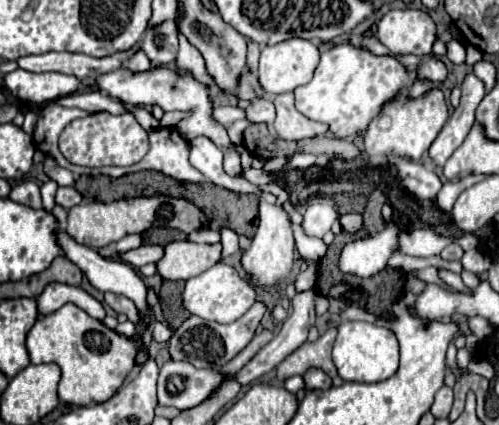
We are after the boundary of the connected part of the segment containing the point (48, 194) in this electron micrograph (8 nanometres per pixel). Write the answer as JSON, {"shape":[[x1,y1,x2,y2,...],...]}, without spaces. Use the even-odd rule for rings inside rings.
{"shape":[[49,180,49,182,45,182,43,186,41,186,41,196,43,196,43,210,47,210,47,212,51,212,53,210,53,206,55,206,55,192,57,192,57,182,53,182,53,180]]}

